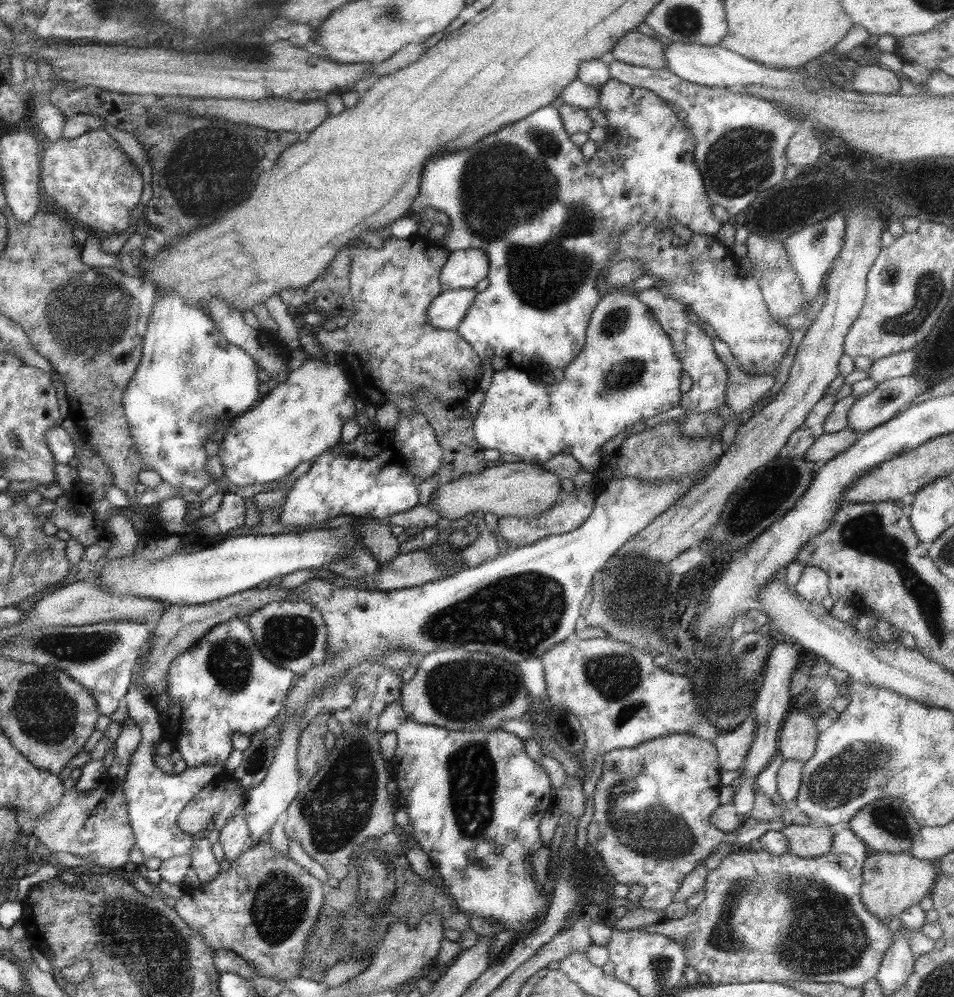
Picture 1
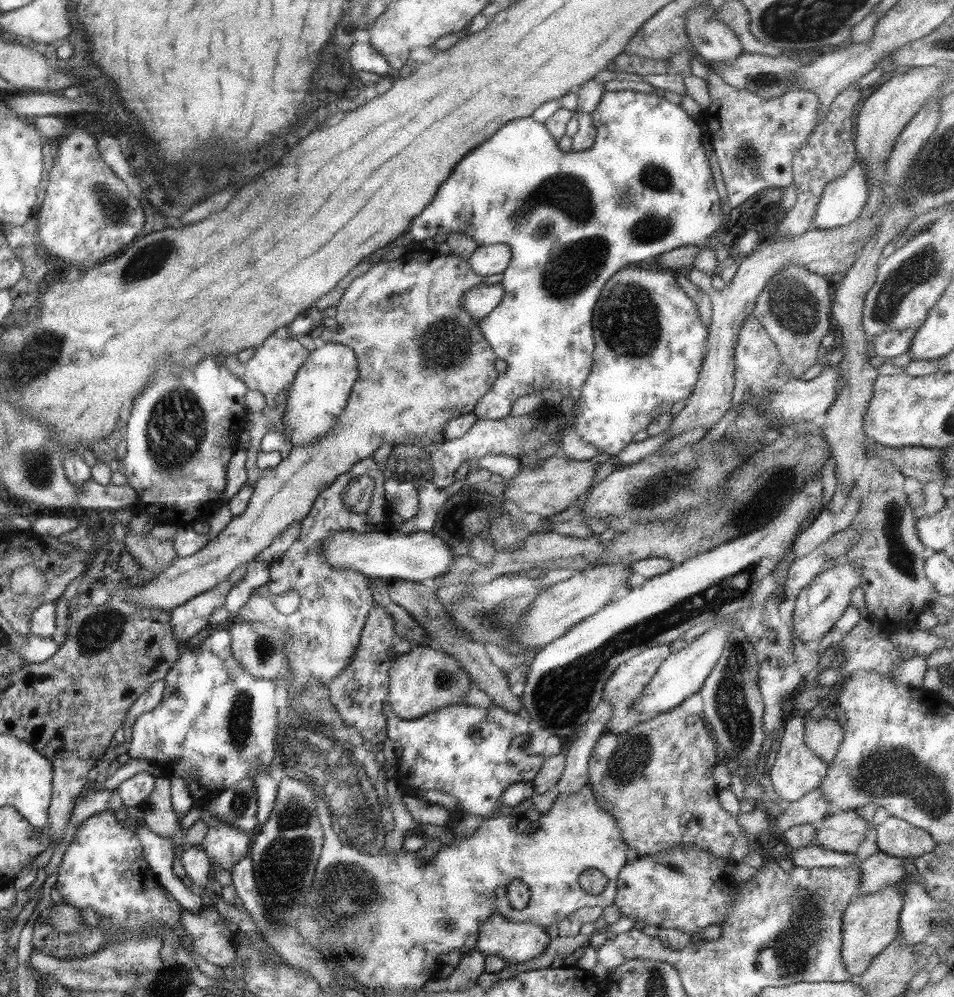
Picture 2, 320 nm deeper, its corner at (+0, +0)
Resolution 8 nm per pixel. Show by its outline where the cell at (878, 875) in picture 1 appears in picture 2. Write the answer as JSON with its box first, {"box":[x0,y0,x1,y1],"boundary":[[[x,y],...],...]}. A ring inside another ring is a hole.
{"box":[840,883,902,980],"boundary":[[[896,883],[873,894],[857,895],[849,899],[841,915],[840,946],[841,960],[848,974],[847,980],[852,976],[860,976],[873,957],[897,937],[898,914],[902,907],[901,895],[901,883]]]}

